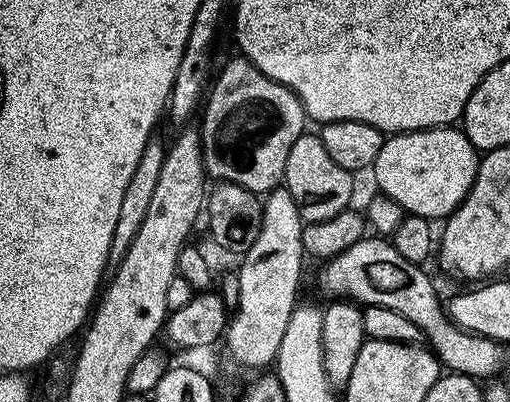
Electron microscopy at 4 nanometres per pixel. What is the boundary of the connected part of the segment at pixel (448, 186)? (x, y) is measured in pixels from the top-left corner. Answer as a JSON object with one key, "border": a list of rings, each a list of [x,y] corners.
{"border":[[[461,128],[411,129],[408,133],[395,133],[383,140],[380,155],[376,155],[372,166],[372,174],[374,173],[375,183],[382,188],[381,196],[394,201],[407,214],[427,219],[445,219],[468,195],[478,173],[479,160],[479,154]]]}

